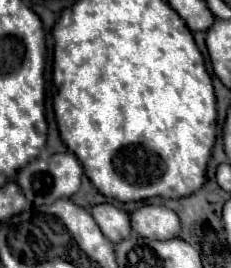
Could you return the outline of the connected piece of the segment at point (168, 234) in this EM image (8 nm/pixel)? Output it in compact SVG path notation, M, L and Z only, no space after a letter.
M149 204L131 214L131 228L151 240L171 240L179 236L179 216L159 204Z

